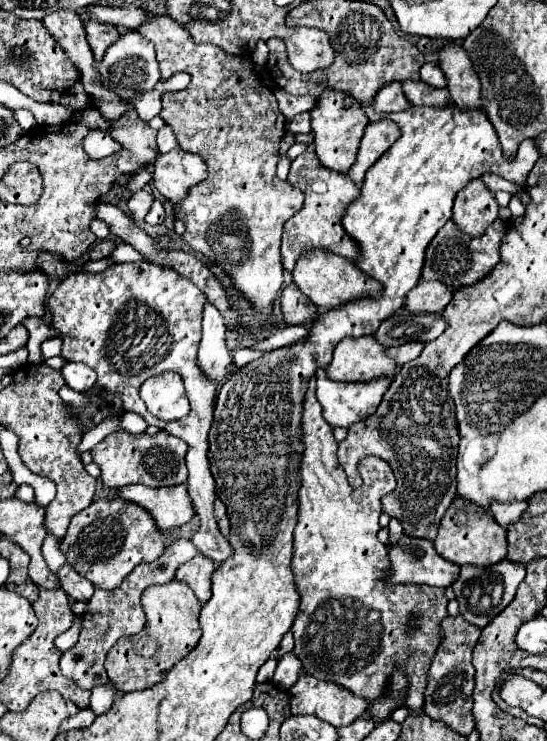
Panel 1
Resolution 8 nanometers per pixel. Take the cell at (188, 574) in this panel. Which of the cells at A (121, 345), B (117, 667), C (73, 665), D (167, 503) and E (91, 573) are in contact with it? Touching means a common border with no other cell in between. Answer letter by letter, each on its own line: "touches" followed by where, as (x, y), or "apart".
A: touches (208, 557)
B: touches (191, 589)
C: touches (184, 563)
D: apart
E: apart

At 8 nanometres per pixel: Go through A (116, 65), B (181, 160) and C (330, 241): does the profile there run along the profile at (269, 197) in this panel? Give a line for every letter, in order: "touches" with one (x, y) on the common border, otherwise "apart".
A: touches (154, 51)
B: touches (200, 181)
C: touches (288, 219)

